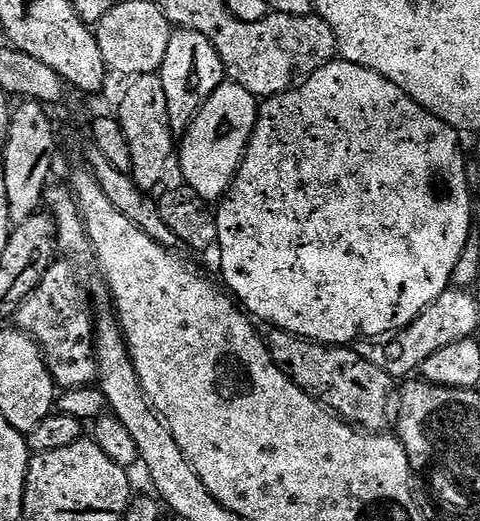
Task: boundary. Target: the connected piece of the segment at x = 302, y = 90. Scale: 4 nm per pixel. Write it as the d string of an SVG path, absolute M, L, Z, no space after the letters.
M343 60L327 62L325 66L318 68L318 72L303 79L295 88L284 94L275 94L272 98L263 99L258 106L256 126L252 130L248 148L219 203L221 206L217 205L214 210L218 228L216 246L218 251L220 250L220 270L224 273L225 284L232 289L231 297L253 319L261 318L262 321L277 326L277 331L293 334L298 339L314 342L318 346L348 348L356 344L352 342L358 341L359 338L387 339L397 332L407 331L427 306L433 306L450 289L446 284L446 266L450 266L450 224L446 224L446 210L450 214L450 208L428 210L428 206L430 168L442 168L444 174L452 178L448 180L452 184L456 182L456 178L460 180L456 172L464 171L454 170L454 166L446 168L446 158L454 158L454 148L450 148L448 144L454 146L456 134L457 131L447 126L441 118L436 118L429 110L423 110L410 95L402 92L398 84L386 80L370 68L362 68L358 64L350 64Z

